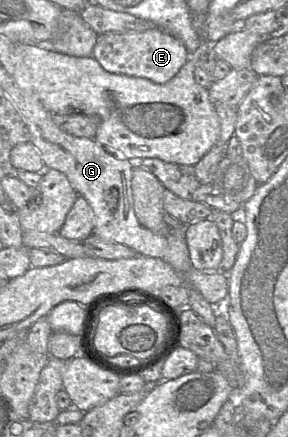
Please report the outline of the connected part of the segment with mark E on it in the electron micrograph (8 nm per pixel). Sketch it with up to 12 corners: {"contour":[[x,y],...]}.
{"contour":[[159,28],[98,35],[107,72],[170,81],[188,60]]}

